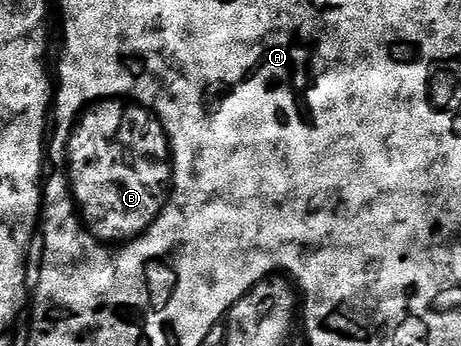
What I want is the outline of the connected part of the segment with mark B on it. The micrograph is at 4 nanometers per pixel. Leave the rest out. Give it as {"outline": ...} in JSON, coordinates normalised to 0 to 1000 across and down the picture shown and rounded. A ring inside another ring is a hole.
{"outline":[[[236,280],[174,329],[148,408],[143,497],[191,671],[228,702],[267,702],[325,662],[364,581],[371,413],[330,318],[284,286]]]}

